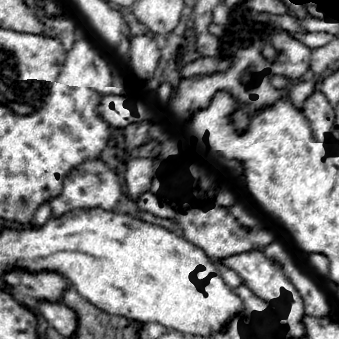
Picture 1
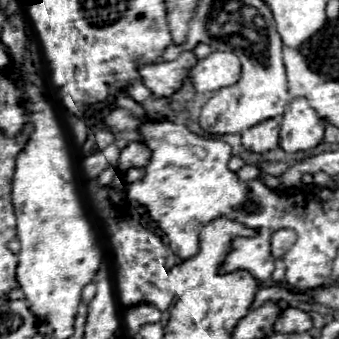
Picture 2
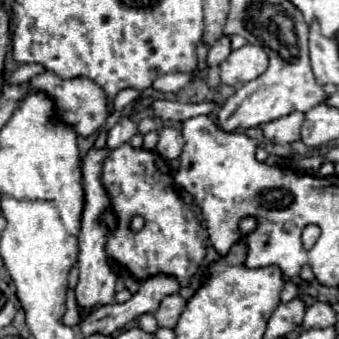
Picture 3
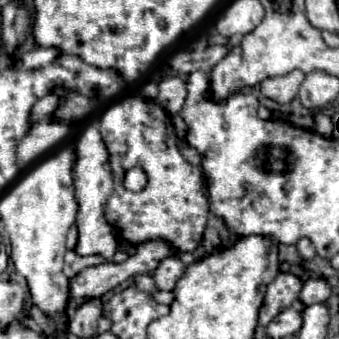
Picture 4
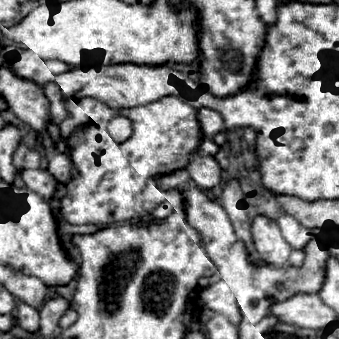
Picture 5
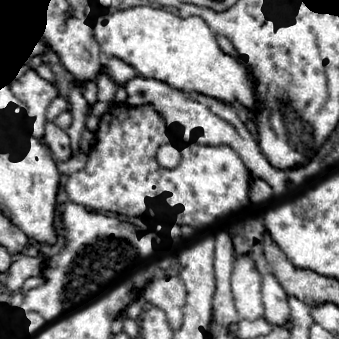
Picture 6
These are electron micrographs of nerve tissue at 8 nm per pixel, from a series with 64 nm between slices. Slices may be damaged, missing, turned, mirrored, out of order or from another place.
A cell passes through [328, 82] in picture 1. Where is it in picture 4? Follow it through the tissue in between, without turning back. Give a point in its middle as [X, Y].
[314, 291]

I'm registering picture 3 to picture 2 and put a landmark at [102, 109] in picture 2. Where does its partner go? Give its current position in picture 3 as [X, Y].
[141, 98]

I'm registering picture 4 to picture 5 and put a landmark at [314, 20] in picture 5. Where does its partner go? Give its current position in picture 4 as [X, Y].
[44, 11]

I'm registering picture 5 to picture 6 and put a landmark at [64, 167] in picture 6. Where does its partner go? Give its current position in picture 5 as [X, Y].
[47, 202]

